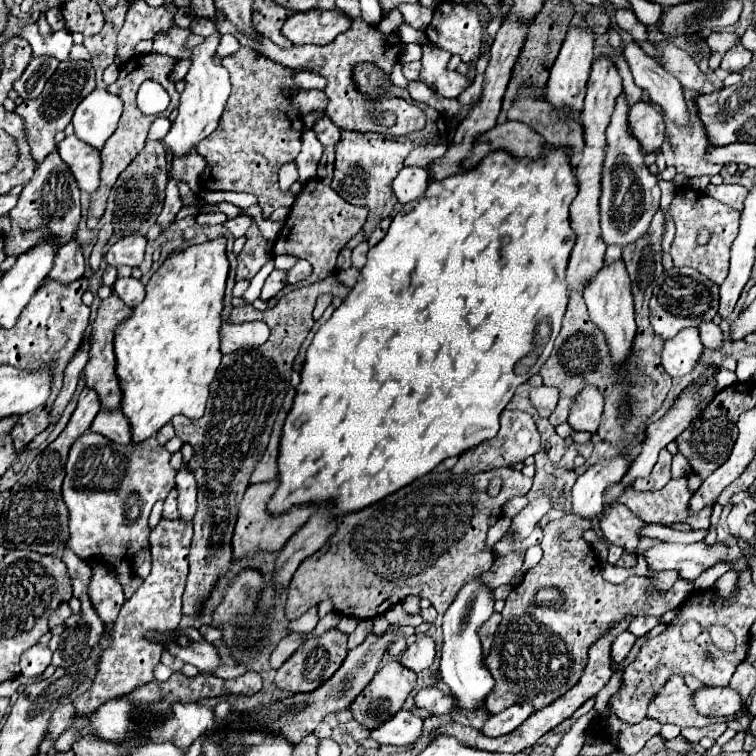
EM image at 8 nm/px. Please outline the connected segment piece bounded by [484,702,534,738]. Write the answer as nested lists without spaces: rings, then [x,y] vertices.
[[[518,702],[504,708],[498,714],[490,714],[488,722],[484,724],[484,736],[490,736],[490,738],[504,736],[516,730],[532,712],[534,712],[534,706],[530,702]]]

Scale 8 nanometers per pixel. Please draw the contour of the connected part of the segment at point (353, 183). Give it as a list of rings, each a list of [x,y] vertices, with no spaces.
[[[418,104],[428,120],[424,130],[412,132],[408,136],[392,138],[382,134],[360,134],[360,132],[342,132],[340,142],[336,144],[336,164],[334,164],[334,180],[332,188],[350,204],[368,208],[368,218],[362,230],[346,244],[346,248],[354,248],[360,242],[368,240],[368,236],[374,232],[374,228],[394,210],[396,198],[392,192],[392,180],[396,174],[404,168],[404,158],[410,150],[414,150],[420,144],[446,144],[448,142],[448,124],[446,118],[442,118],[440,112],[428,108],[426,104]]]

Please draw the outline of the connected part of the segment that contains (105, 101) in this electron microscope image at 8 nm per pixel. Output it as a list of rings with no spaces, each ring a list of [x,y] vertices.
[[[108,90],[90,92],[76,108],[72,126],[74,134],[92,146],[94,150],[102,150],[104,142],[112,136],[122,116],[122,104],[118,96],[112,96]]]

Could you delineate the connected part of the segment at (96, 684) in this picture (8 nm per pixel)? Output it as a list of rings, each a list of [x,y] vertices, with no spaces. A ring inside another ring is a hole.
[[[160,520],[160,524],[150,532],[152,572],[142,582],[142,586],[134,592],[134,596],[124,602],[118,620],[112,624],[112,628],[110,628],[110,646],[102,652],[102,656],[98,660],[98,672],[94,676],[92,686],[90,686],[90,690],[86,690],[84,694],[80,694],[74,700],[76,708],[80,708],[80,712],[92,712],[92,708],[98,708],[104,700],[108,700],[108,696],[128,694],[134,688],[154,680],[154,668],[160,662],[162,648],[160,648],[160,644],[148,644],[148,640],[144,640],[144,632],[148,632],[150,628],[156,628],[156,630],[162,630],[162,632],[178,628],[178,622],[182,618],[182,592],[184,592],[186,576],[188,576],[190,538],[192,538],[192,522],[186,522],[186,520]]]

